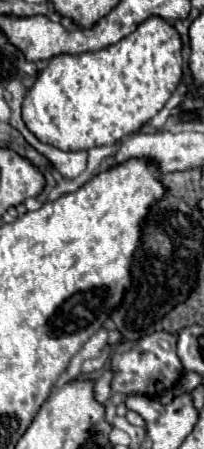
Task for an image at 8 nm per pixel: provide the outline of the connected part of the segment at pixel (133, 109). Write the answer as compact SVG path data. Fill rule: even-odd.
M154 16L110 48L50 58L24 96L22 120L40 142L60 150L112 146L122 136L138 132L164 108L182 74L180 34L170 22Z

